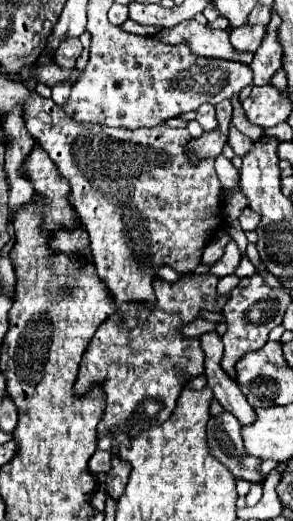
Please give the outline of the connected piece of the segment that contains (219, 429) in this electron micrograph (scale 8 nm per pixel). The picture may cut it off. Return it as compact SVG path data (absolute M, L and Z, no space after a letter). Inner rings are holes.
M230 413L210 417L208 421L208 445L210 453L222 461L236 479L244 479L250 485L262 485L264 477L260 475L260 459L246 455L242 441L242 427Z

